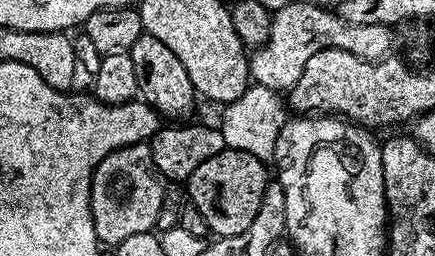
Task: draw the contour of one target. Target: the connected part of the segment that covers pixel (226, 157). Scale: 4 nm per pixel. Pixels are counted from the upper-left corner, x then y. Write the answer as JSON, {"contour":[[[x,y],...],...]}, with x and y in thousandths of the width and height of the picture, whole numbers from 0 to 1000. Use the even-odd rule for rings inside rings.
{"contour":[[[520,574],[501,605],[474,621],[474,637],[457,645],[432,688],[428,770],[446,813],[464,824],[480,914],[499,930],[536,926],[556,918],[556,902],[584,871],[584,840],[593,840],[593,809],[602,809],[602,762],[618,703],[618,648],[593,621],[593,605]]]}

